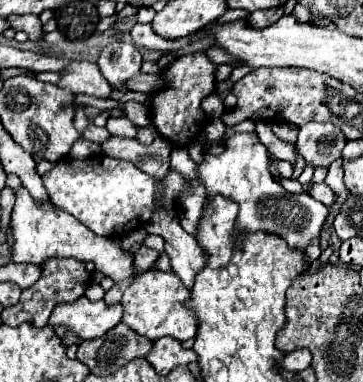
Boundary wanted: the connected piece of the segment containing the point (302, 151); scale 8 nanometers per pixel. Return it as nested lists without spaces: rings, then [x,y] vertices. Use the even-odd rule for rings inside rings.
[[[304,124],[296,138],[296,150],[306,166],[328,168],[334,160],[342,158],[346,140],[334,124]]]

